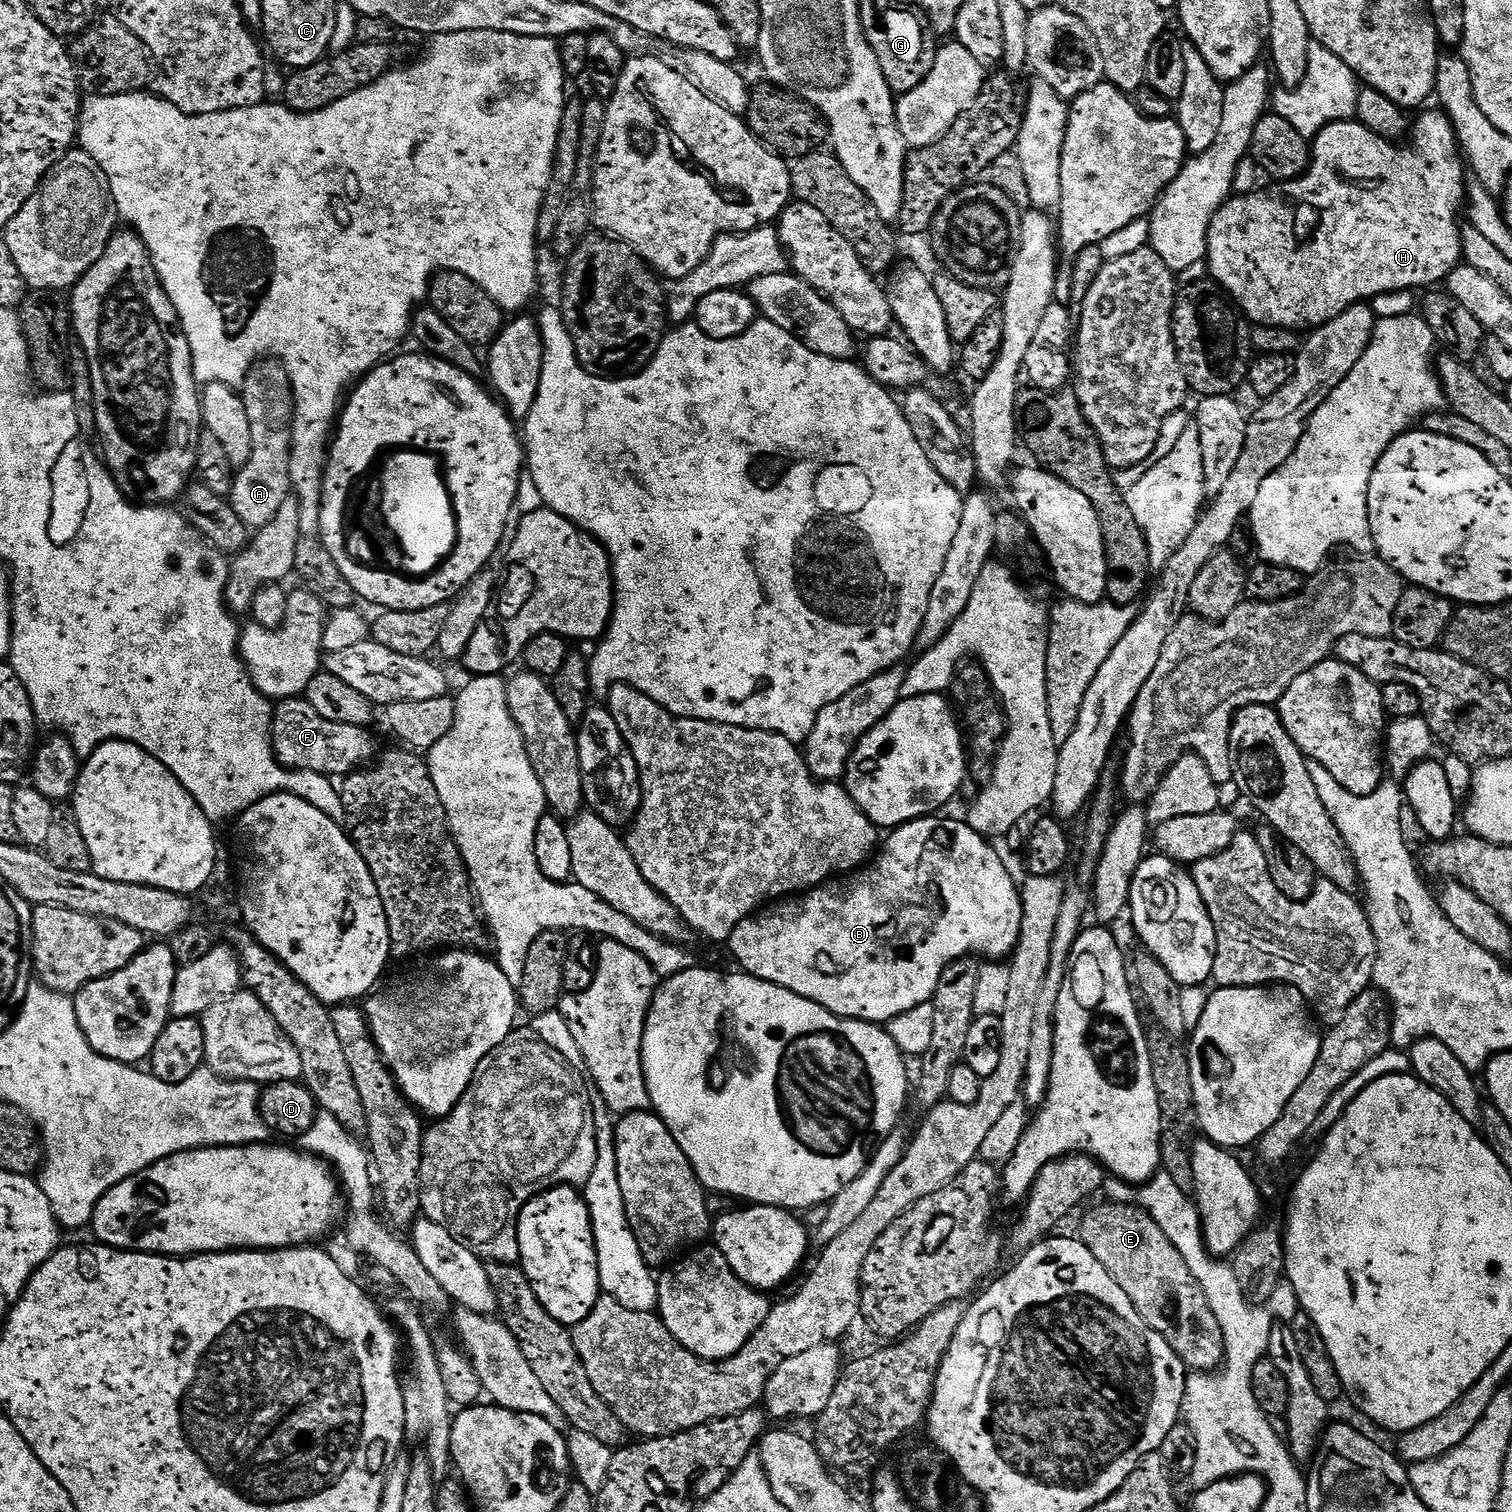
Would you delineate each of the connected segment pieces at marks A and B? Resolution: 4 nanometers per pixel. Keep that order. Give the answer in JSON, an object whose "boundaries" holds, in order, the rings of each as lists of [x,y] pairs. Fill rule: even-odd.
{"boundaries":[[[[259,368],[249,375],[242,388],[244,405],[248,415],[252,417],[252,454],[248,465],[235,473],[230,497],[238,518],[242,518],[242,522],[246,522],[252,530],[264,529],[267,524],[274,522],[274,518],[289,503],[288,495],[291,497],[294,492],[293,445],[280,442],[284,436],[276,432],[280,428],[280,418],[274,411],[268,411],[263,417],[258,416],[272,400],[268,393],[272,388],[272,374]]],[[[944,814],[923,816],[911,820],[909,824],[902,824],[899,828],[891,829],[887,833],[888,841],[879,849],[878,855],[867,865],[868,872],[856,870],[843,878],[825,882],[809,891],[797,904],[788,904],[769,916],[753,914],[745,918],[741,924],[732,931],[730,945],[732,954],[747,975],[759,976],[761,980],[771,984],[781,984],[794,994],[805,996],[806,999],[820,1004],[835,1016],[842,1016],[845,1020],[864,1020],[868,1024],[887,1025],[888,1021],[898,1018],[898,1014],[906,1014],[906,1010],[914,1010],[920,1004],[931,1001],[938,990],[938,978],[950,966],[952,961],[961,960],[964,956],[975,954],[980,958],[1008,958],[1016,951],[1016,943],[1020,941],[1022,930],[1022,914],[1024,907],[1020,901],[1020,888],[1018,880],[1008,873],[1004,860],[987,844],[989,841],[983,835],[975,832],[968,822],[963,819],[947,820]]]]}

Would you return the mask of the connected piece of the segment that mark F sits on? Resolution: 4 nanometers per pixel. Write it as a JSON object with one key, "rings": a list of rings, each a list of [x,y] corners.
{"rings":[[[299,696],[279,701],[272,709],[272,745],[276,758],[285,768],[297,772],[317,772],[329,778],[344,778],[349,772],[371,765],[377,759],[378,751],[376,752],[376,740],[368,731],[367,727],[359,728],[326,718],[318,710],[314,710],[308,699]]]}

